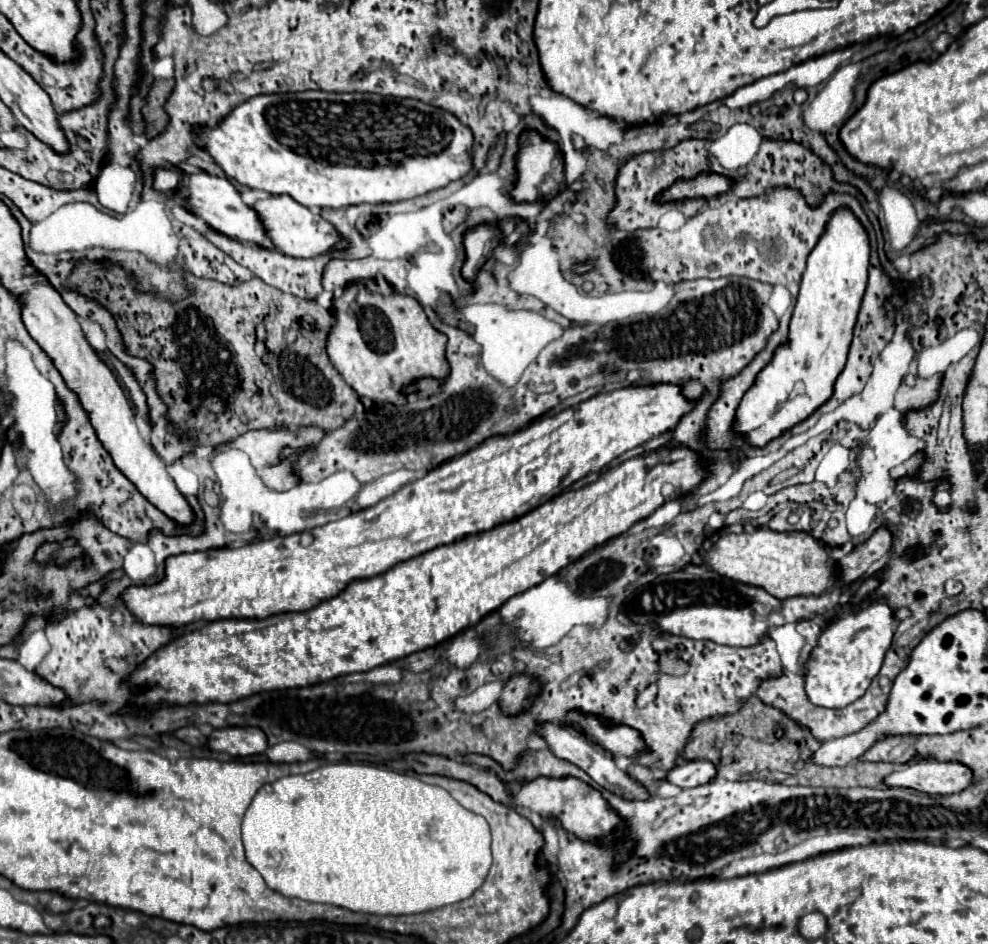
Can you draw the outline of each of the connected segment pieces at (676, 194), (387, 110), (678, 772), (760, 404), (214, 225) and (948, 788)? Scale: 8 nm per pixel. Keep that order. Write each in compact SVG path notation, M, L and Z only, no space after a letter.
M700 174L700 178L680 178L676 186L668 186L664 194L660 194L660 202L680 202L680 198L716 198L728 192L732 186L732 178L724 174Z
M312 90L312 92L286 92L286 94L266 94L266 96L254 96L234 108L220 126L212 128L196 128L204 150L214 158L214 162L234 180L240 184L254 188L254 190L264 190L268 194L288 194L296 202L308 208L346 208L352 204L380 204L380 202L402 202L410 200L422 194L428 194L432 190L444 188L454 180L464 178L472 170L472 146L474 146L474 134L464 126L454 114L448 114L446 110L440 110L436 106L428 106L420 100L412 98L388 98L380 94L364 94L364 92L324 92L324 90Z
M696 760L696 762L686 762L682 766L672 768L666 774L666 780L680 788L694 788L694 786L710 782L714 778L714 774L716 774L716 770L710 762Z
M840 206L832 212L820 242L816 242L812 254L808 254L806 270L802 274L800 292L796 298L796 308L790 322L788 344L780 346L772 358L772 362L758 374L756 384L744 394L740 408L736 412L736 432L746 434L748 442L754 446L764 446L772 438L780 436L784 430L808 418L818 406L822 406L832 396L832 386L836 376L842 372L848 356L848 348L852 342L852 332L856 324L856 314L862 304L862 296L866 290L870 266L870 240L868 232L860 224L860 220L848 210Z
M190 174L188 180L188 206L190 210L200 216L202 220L206 220L210 224L212 230L236 238L240 242L250 242L250 244L262 244L264 238L268 236L264 230L264 222L260 222L260 216L256 214L256 210L252 210L252 206L242 202L240 192L228 182L228 178L218 178L218 176L210 176L210 174Z
M918 760L884 778L884 788L912 788L916 792L946 796L962 792L972 782L972 772L958 762Z

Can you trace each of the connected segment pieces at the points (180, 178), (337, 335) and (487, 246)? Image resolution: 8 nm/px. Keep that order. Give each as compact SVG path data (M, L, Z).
M170 168L170 170L158 170L154 178L154 188L164 192L164 190L176 190L184 182L184 172Z
M350 284L336 300L334 318L336 324L332 328L332 334L328 336L326 350L334 368L356 390L360 398L404 406L404 402L408 400L402 390L412 382L420 378L436 378L438 382L442 382L444 378L448 378L448 360L444 354L448 338L428 322L422 306L414 298L396 292L392 296L380 296L376 292L370 292L364 284Z
M480 226L476 230L470 230L464 238L466 246L466 262L462 268L462 276L466 280L474 280L480 266L492 256L492 250L496 246L496 240L500 236L500 230L490 226Z

